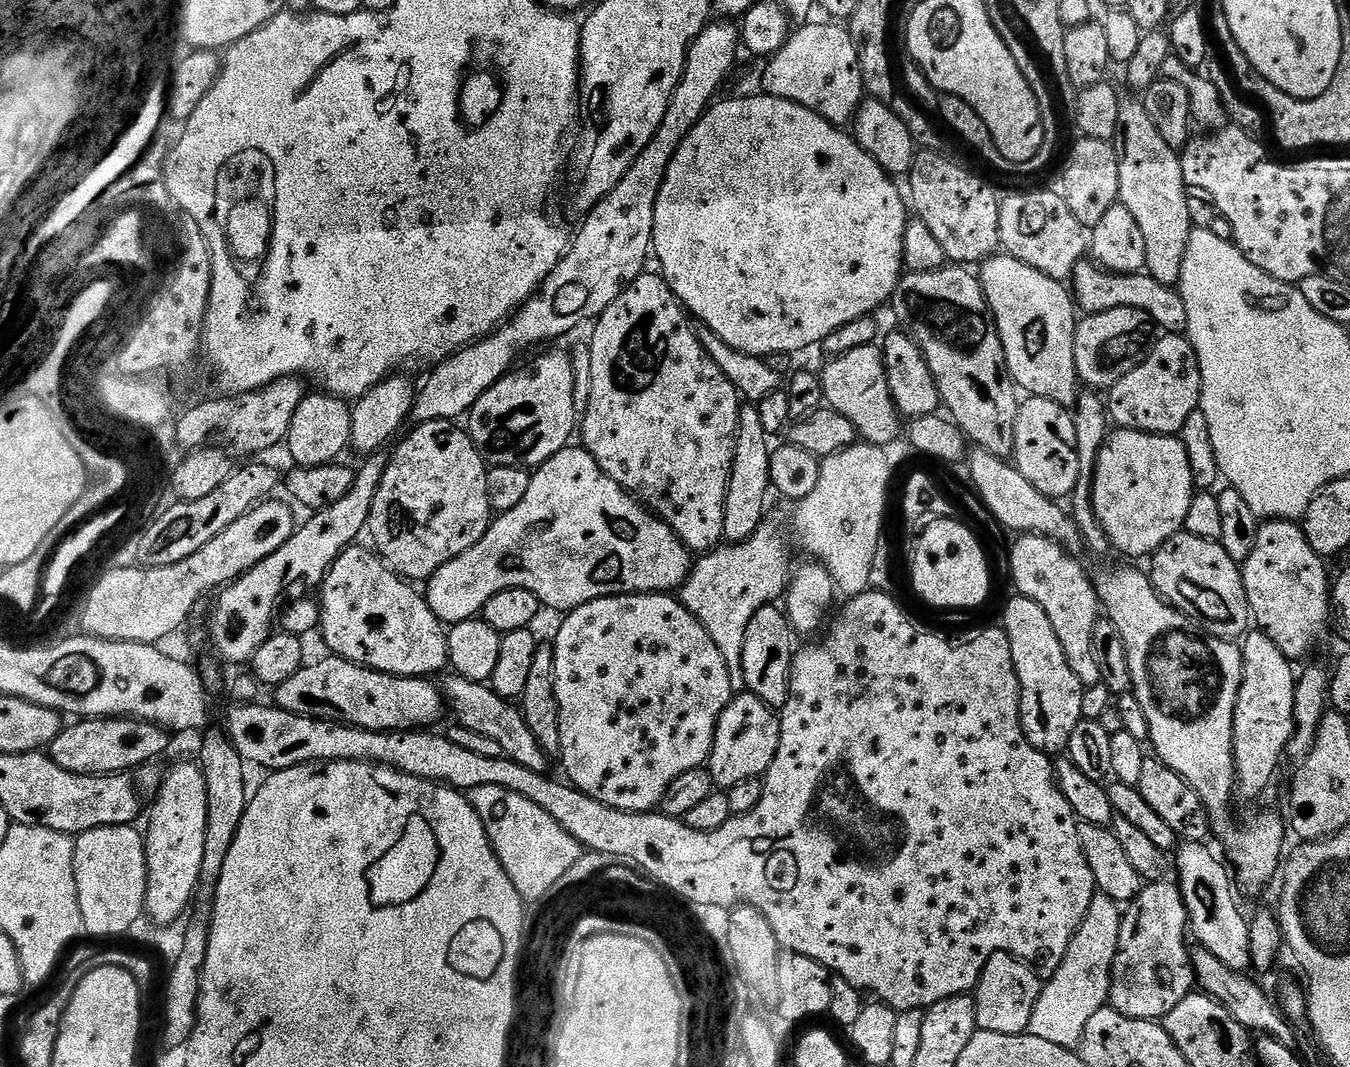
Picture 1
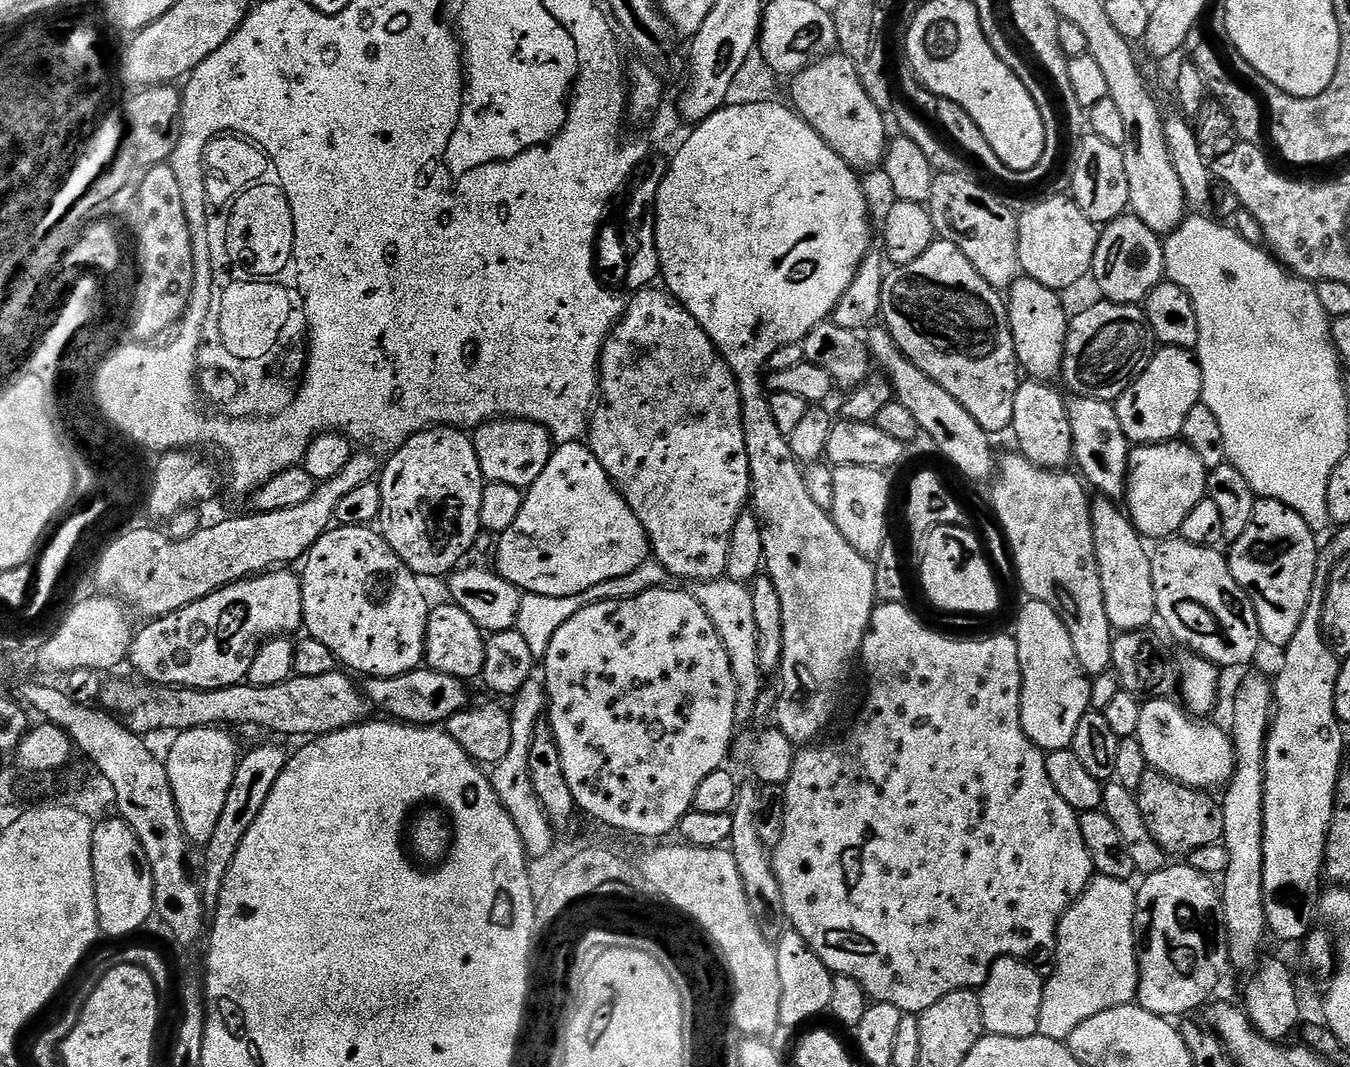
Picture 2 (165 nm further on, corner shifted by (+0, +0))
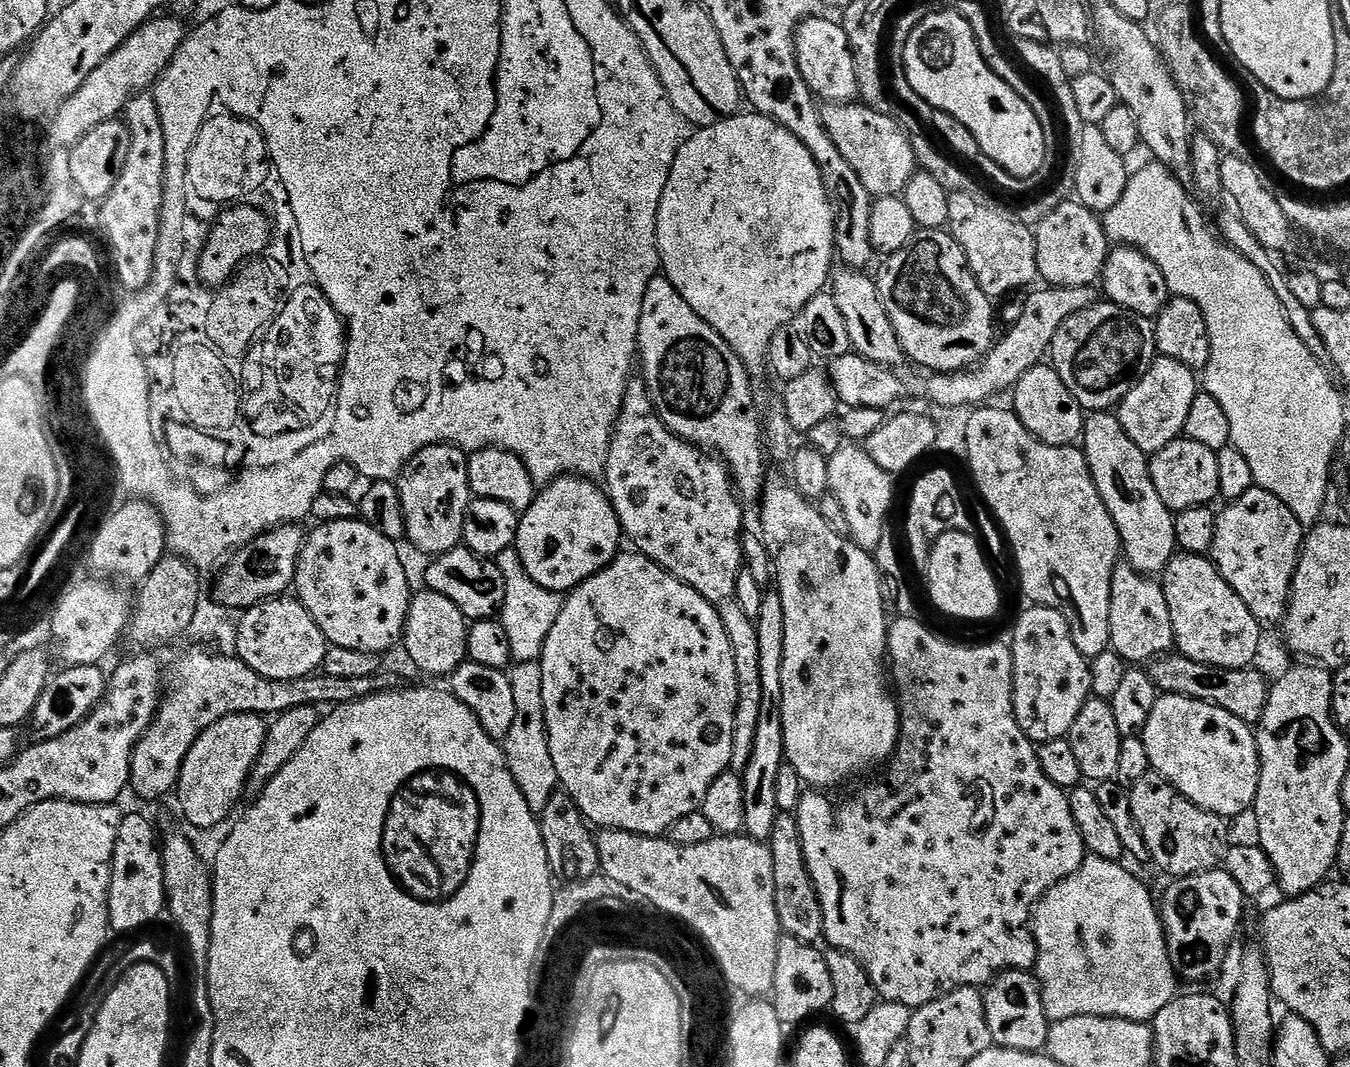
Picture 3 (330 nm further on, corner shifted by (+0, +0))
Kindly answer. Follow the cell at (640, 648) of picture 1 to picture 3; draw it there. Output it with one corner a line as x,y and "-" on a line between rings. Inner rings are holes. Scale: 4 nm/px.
631,555
617,556
601,572
567,593
562,614
558,614
558,622
554,622
538,661
542,670
542,706
546,714
550,758
554,758
554,770
558,770
560,788
574,798
589,825
600,830
633,832
639,836
660,838
674,826
674,822
678,822
678,818
701,811
706,790
710,790
710,782
729,771
738,710
738,670
734,670
734,650
730,646
719,607
702,598
698,590
671,576
650,558

